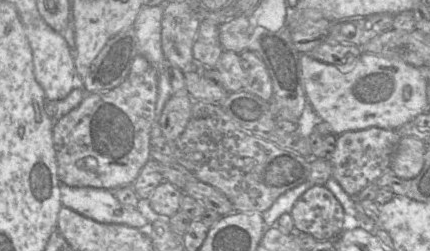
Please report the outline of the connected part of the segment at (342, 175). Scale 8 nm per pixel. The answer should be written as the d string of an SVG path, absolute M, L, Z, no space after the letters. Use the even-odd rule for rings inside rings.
M379 127L342 133L337 136L335 150L328 156L332 177L349 196L355 196L386 171L391 170L391 161L400 139L396 129Z

